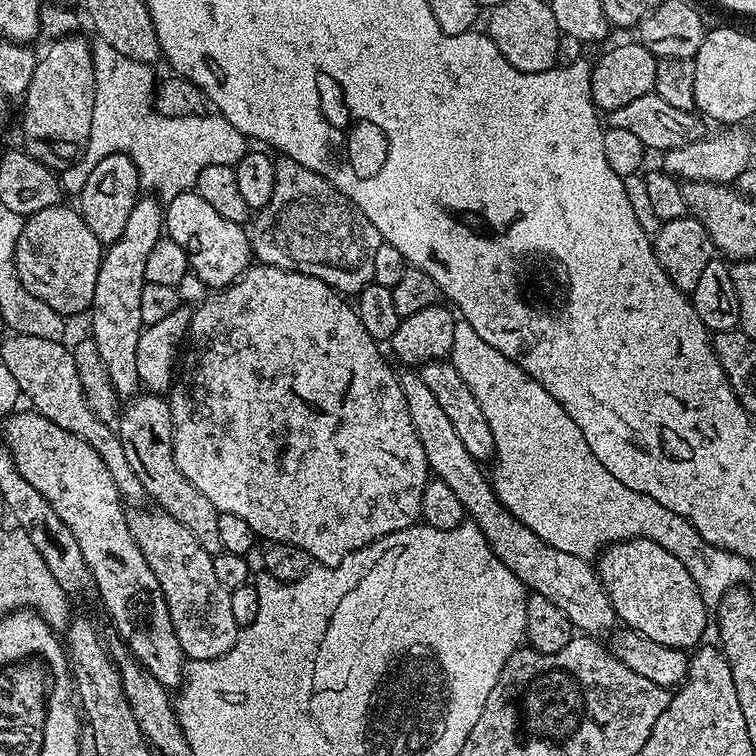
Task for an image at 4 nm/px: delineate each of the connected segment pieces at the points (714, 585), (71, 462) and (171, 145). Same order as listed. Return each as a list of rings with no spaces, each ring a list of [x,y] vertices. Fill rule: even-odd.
[[[462,318],[457,319],[454,326],[454,346],[450,359],[458,370],[458,374],[462,374],[466,386],[470,386],[470,390],[474,390],[474,398],[478,398],[478,406],[482,406],[482,414],[486,414],[486,422],[490,424],[490,434],[494,434],[496,454],[494,463],[491,465],[493,468],[490,468],[490,479],[497,498],[504,503],[506,511],[514,514],[514,518],[518,518],[518,522],[522,522],[530,530],[534,530],[534,534],[538,534],[538,538],[542,538],[544,544],[548,544],[554,550],[566,550],[566,554],[574,554],[581,556],[583,560],[591,561],[593,558],[599,557],[609,544],[619,544],[621,540],[637,540],[639,536],[645,536],[647,540],[658,542],[658,546],[662,546],[662,550],[670,550],[670,554],[674,554],[674,558],[678,558],[678,562],[682,562],[682,566],[686,566],[686,570],[690,570],[690,578],[694,578],[694,586],[698,586],[698,594],[702,594],[705,604],[712,610],[719,608],[720,600],[731,588],[743,585],[744,579],[754,572],[753,565],[742,559],[741,556],[735,556],[733,552],[728,552],[724,548],[715,548],[702,534],[698,534],[696,527],[686,518],[666,510],[666,506],[654,502],[654,498],[650,498],[646,494],[638,494],[638,490],[630,490],[630,486],[622,486],[622,482],[618,482],[618,478],[614,478],[614,474],[610,474],[610,470],[606,470],[606,466],[602,466],[602,462],[598,462],[598,458],[594,458],[594,450],[590,450],[590,446],[586,446],[586,438],[582,438],[582,430],[578,430],[574,418],[570,418],[570,414],[566,414],[564,407],[550,394],[546,394],[546,390],[537,380],[530,378],[530,374],[526,374],[514,362],[510,362],[510,358],[498,354],[498,350],[494,350],[494,346],[490,346],[490,342],[482,342],[482,338],[478,338],[474,326],[470,326]]]
[[[16,410],[3,421],[4,440],[3,447],[10,450],[14,462],[18,466],[18,474],[54,506],[54,514],[70,526],[70,534],[74,534],[74,539],[78,541],[78,546],[82,550],[82,558],[86,558],[86,566],[90,574],[94,574],[96,579],[96,590],[98,600],[104,603],[104,608],[108,611],[111,627],[116,629],[129,650],[138,658],[145,670],[150,673],[158,682],[162,682],[165,688],[172,690],[181,683],[186,671],[186,657],[182,646],[178,642],[178,634],[174,632],[174,622],[170,622],[170,610],[166,606],[166,598],[160,589],[158,578],[154,578],[154,572],[150,566],[146,566],[146,558],[134,542],[130,534],[128,525],[128,512],[122,503],[122,497],[110,470],[106,470],[106,462],[98,458],[98,450],[90,446],[78,434],[70,434],[62,430],[50,418],[46,418],[42,413],[35,410],[20,412]]]
[[[97,39],[92,44],[94,62],[94,118],[90,126],[90,142],[84,159],[76,161],[59,173],[63,191],[79,197],[90,170],[115,152],[126,154],[138,170],[141,189],[167,202],[183,192],[193,191],[198,174],[206,166],[236,165],[250,151],[250,141],[225,116],[201,114],[188,117],[166,117],[154,107],[154,93],[158,85],[153,65],[126,58],[110,42]]]

